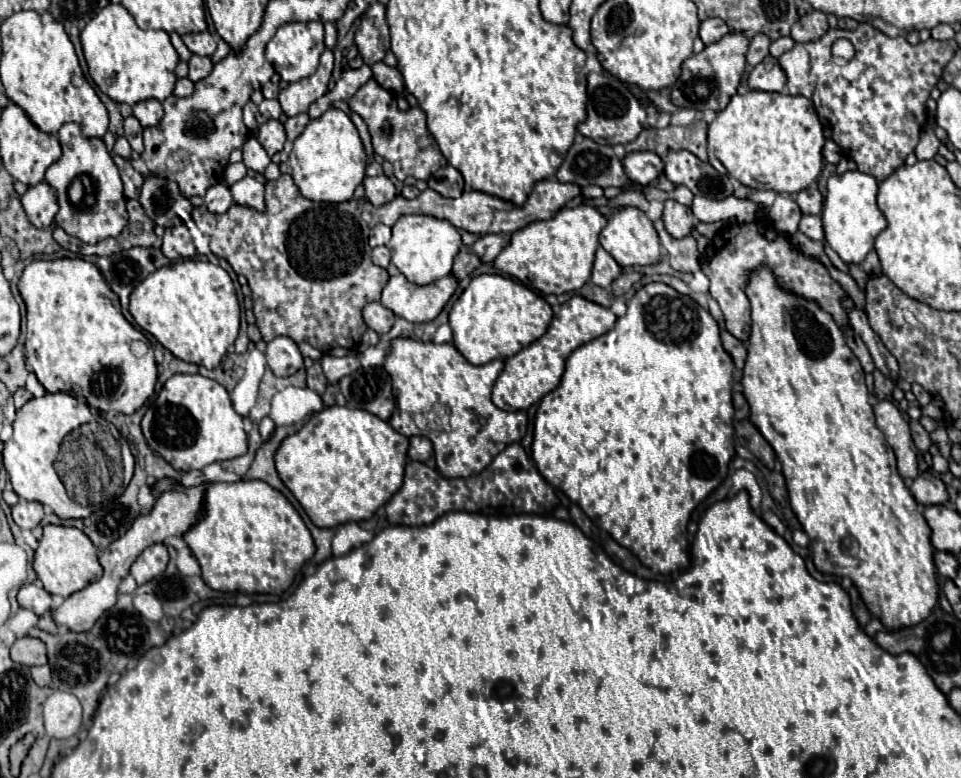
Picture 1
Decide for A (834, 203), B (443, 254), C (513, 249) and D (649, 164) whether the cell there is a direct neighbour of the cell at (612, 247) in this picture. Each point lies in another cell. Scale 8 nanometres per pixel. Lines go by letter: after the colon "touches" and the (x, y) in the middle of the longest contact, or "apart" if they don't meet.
A: apart
B: apart
C: touches (600, 230)
D: apart

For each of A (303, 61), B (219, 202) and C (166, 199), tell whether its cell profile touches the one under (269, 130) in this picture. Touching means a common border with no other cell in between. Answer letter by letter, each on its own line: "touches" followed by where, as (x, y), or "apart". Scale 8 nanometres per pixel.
A: apart
B: apart
C: apart

